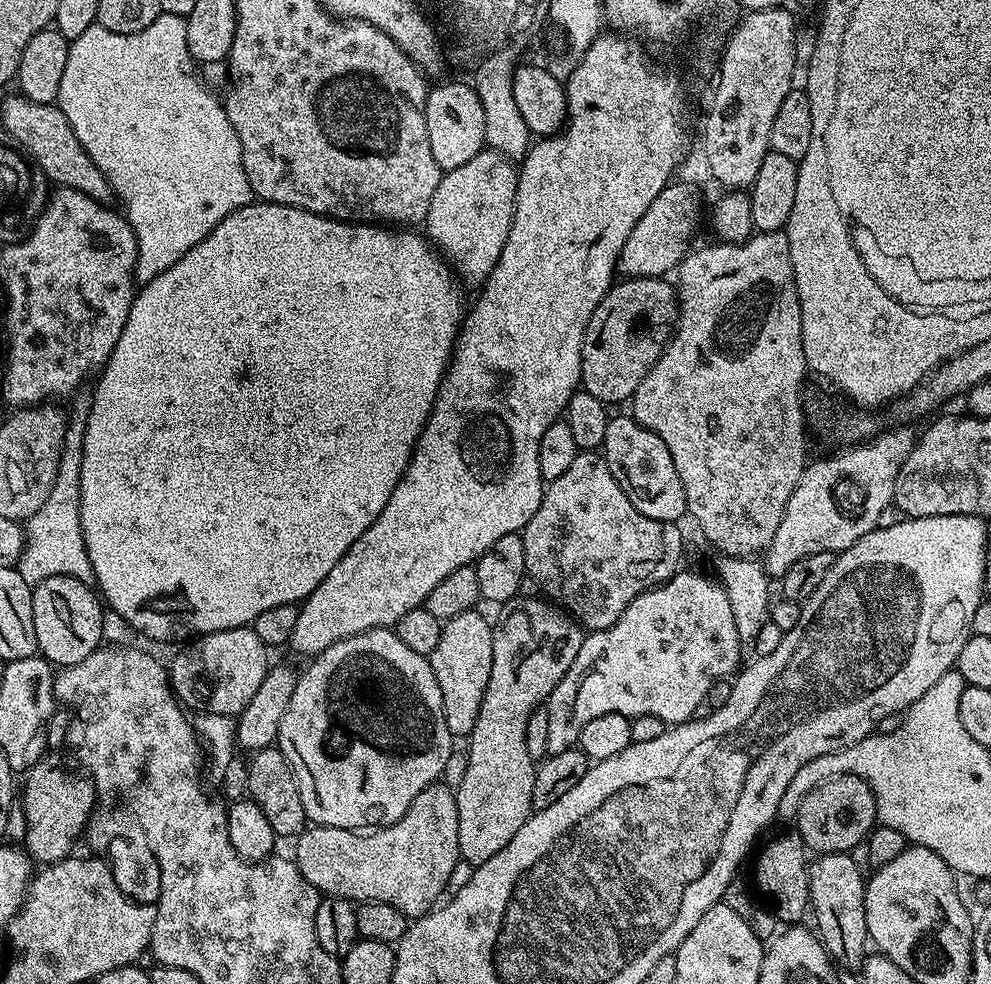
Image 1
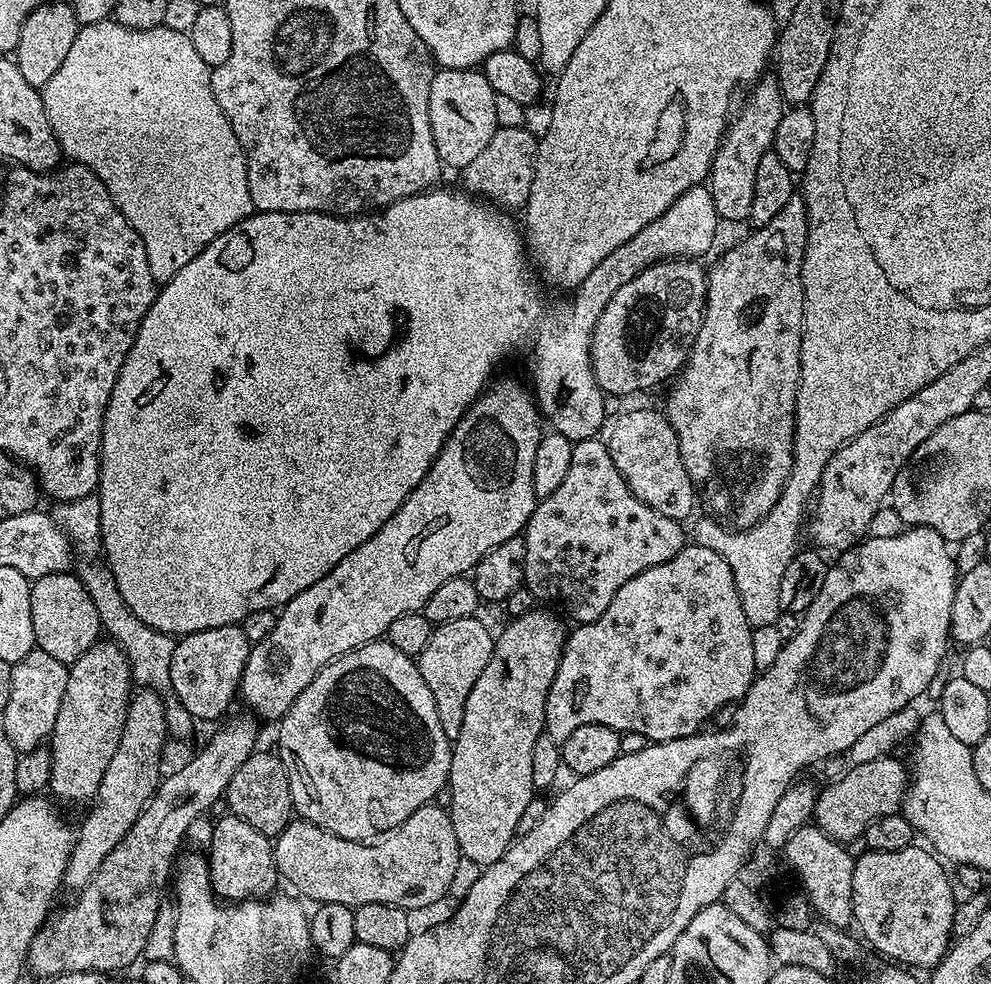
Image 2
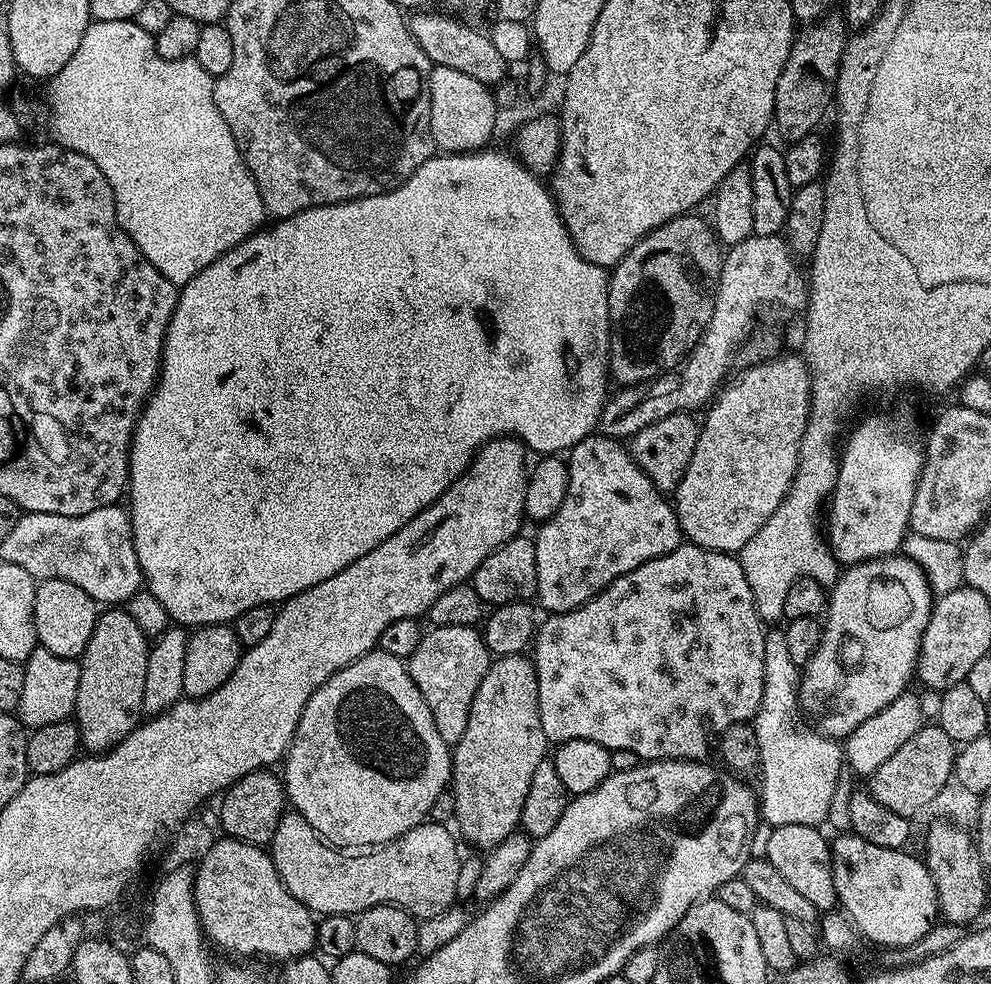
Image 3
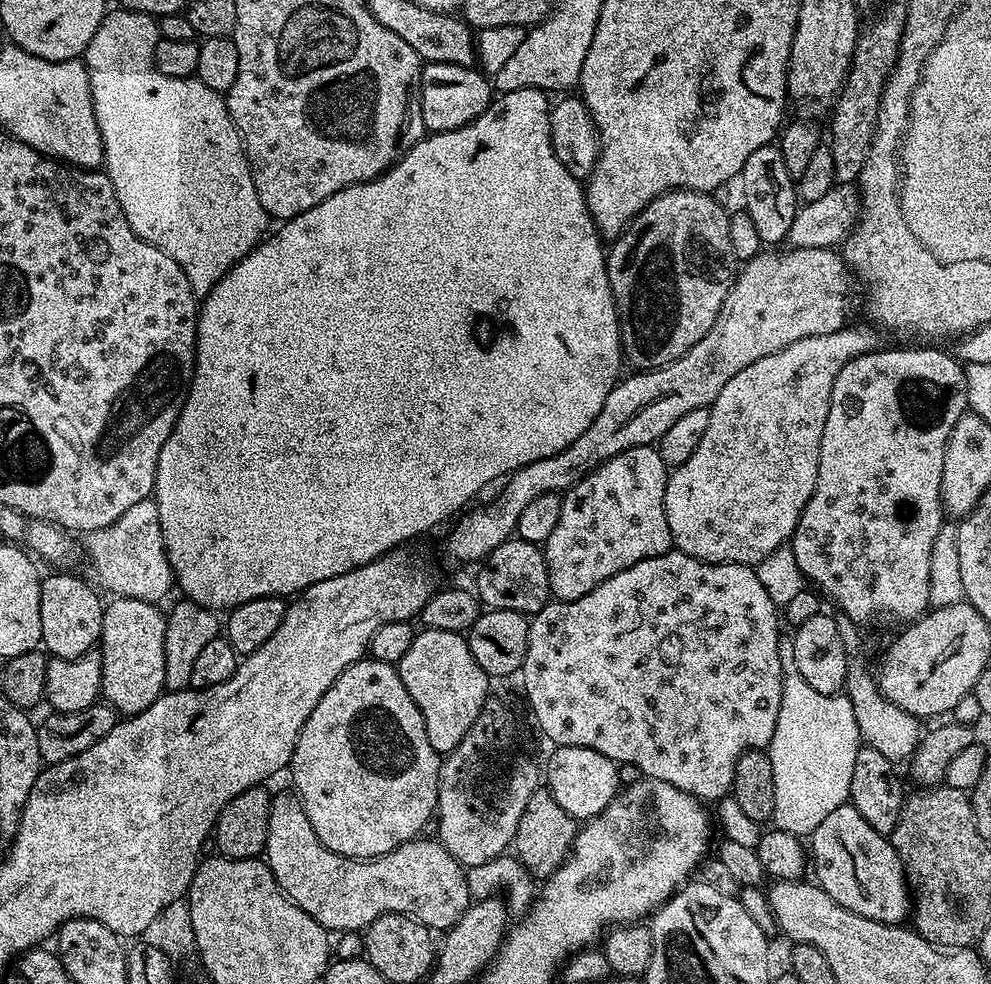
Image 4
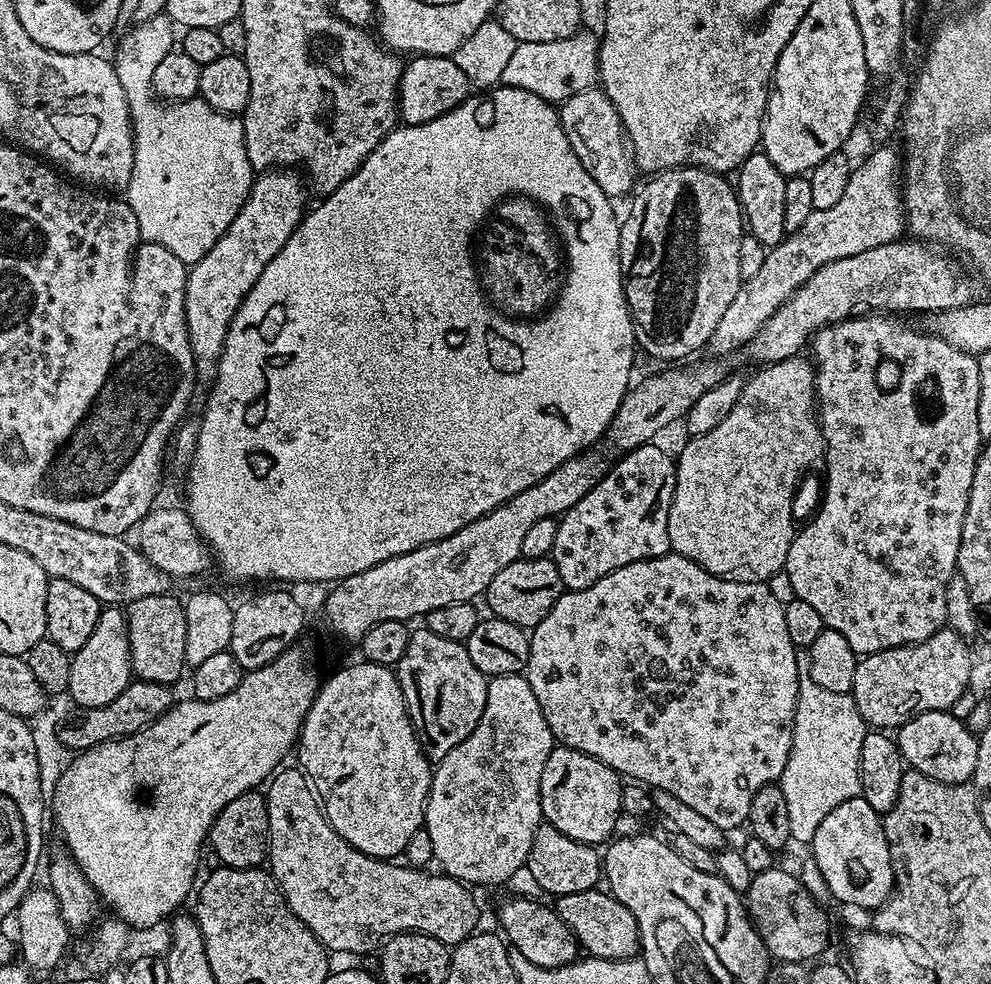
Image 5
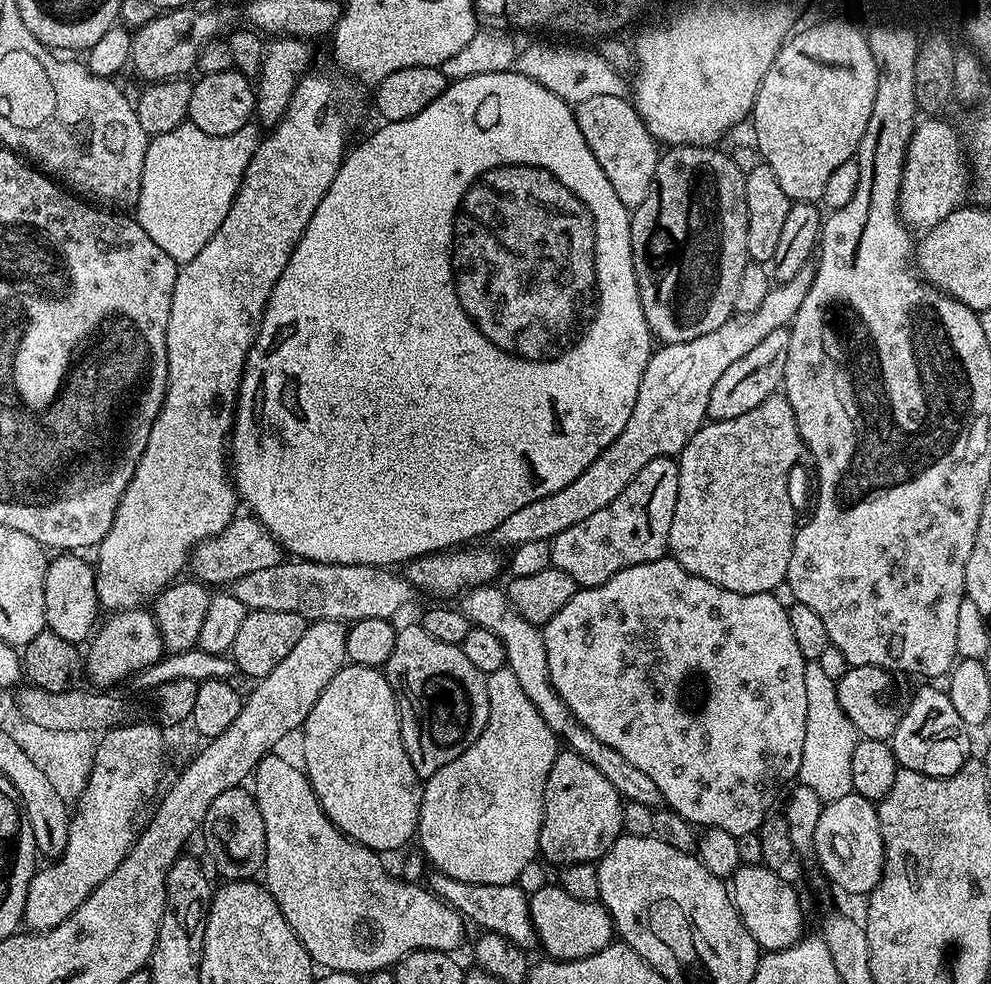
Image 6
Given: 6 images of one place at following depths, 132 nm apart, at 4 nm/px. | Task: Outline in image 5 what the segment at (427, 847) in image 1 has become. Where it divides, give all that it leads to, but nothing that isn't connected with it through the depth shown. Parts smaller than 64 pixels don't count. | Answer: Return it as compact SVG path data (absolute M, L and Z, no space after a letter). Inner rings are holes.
M281 767L267 781L266 799L268 801L268 855L266 857L267 867L270 869L272 877L276 880L276 884L280 888L280 893L284 895L284 900L290 906L290 910L303 922L315 936L320 939L321 944L329 953L335 952L360 952L359 954L372 954L377 951L378 945L385 938L397 936L400 932L421 932L427 936L438 938L438 942L455 946L473 935L477 931L476 923L480 920L480 908L476 905L476 900L471 896L469 885L455 880L453 876L447 874L439 874L435 876L432 872L423 872L420 868L407 868L404 864L396 864L400 862L389 862L387 860L378 860L374 856L362 854L354 846L350 846L350 842L346 842L346 838L342 838L335 830L334 826L330 826L330 822L324 817L324 809L308 779L299 767L287 768Z

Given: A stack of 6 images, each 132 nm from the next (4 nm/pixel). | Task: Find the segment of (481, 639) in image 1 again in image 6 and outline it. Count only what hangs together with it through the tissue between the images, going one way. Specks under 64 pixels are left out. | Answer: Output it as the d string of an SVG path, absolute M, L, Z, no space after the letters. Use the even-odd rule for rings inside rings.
M412 622L405 628L401 627L396 634L394 642L394 651L390 653L388 663L382 669L387 676L390 686L396 692L396 699L400 705L400 737L404 740L406 746L406 754L410 754L410 762L414 766L416 773L422 778L433 776L438 770L442 770L442 766L446 766L450 762L454 762L454 758L458 758L458 754L462 754L470 745L478 738L478 734L482 734L482 730L486 730L486 718L490 718L490 698L488 697L488 681L485 673L479 672L472 663L470 658L466 658L466 654L455 644L447 644L446 642L438 642L438 638L426 634L426 630L419 622Z

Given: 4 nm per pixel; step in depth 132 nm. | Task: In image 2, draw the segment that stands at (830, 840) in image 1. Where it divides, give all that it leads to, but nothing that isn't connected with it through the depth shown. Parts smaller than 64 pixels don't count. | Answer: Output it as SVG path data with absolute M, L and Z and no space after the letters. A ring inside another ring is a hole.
M895 755L875 758L865 764L852 764L845 776L837 778L833 784L821 787L816 793L815 827L820 828L830 838L841 842L859 841L866 826L878 818L897 815L904 803L904 793L908 791L909 769Z

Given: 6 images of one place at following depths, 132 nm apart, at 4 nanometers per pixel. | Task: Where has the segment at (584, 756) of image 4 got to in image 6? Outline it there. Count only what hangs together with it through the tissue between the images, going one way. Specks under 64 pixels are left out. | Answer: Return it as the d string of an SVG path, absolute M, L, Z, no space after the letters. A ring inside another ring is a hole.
M561 751L554 766L550 766L550 774L546 774L544 825L540 827L539 855L549 865L599 862L624 831L623 809L624 800L618 790L610 786L610 781L595 766L590 766L590 762L576 752Z

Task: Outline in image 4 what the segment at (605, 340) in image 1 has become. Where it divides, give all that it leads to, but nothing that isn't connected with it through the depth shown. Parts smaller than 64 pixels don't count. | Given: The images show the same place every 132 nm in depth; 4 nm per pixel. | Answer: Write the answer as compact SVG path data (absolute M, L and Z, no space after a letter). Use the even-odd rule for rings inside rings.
M673 190L654 198L615 237L607 253L608 273L616 313L620 319L622 356L636 370L664 368L682 358L714 326L714 318L726 302L732 281L738 272L738 261L730 246L730 216L715 195L706 192Z

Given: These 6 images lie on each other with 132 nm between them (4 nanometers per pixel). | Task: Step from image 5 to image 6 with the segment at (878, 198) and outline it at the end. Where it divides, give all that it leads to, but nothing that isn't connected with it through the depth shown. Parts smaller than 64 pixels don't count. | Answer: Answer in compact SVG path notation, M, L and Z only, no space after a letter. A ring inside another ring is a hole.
M921 119L912 131L906 150L898 211L901 220L913 229L927 230L938 226L946 214L965 203L964 195L970 192L970 172L964 169L964 148L960 145L960 136L940 119ZM804 267L794 274L794 278L773 286L758 310L737 315L718 326L718 330L702 334L702 338L657 347L642 374L638 398L634 402L634 410L630 410L626 430L622 430L622 434L618 434L618 438L614 438L614 442L610 442L610 446L606 446L606 450L602 450L602 454L598 454L598 458L594 458L594 462L590 462L590 466L586 466L570 486L562 486L562 490L554 490L554 494L546 494L546 498L538 498L538 502L526 502L522 510L514 510L510 518L502 521L502 526L492 531L491 543L497 549L511 550L522 542L550 542L562 534L562 530L570 530L570 526L602 510L602 506L610 506L610 502L614 502L614 498L634 482L634 474L638 474L646 462L654 462L654 458L663 456L679 457L693 434L706 423L710 390L714 390L718 378L722 378L722 373L738 362L742 354L754 350L766 334L791 325L798 314L798 306L802 306L802 298L806 298L806 290L810 290L812 273L811 267Z

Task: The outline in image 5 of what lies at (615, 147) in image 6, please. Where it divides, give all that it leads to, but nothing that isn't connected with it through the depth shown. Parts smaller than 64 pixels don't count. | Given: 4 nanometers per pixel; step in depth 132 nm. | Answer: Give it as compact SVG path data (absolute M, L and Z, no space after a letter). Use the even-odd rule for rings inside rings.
M593 86L574 94L559 105L558 111L562 130L570 141L570 150L578 154L578 162L586 166L586 174L590 174L590 178L602 186L609 198L627 197L633 191L632 183L638 177L638 169L624 123L620 121L618 110L614 110L614 102L610 102L603 88Z

